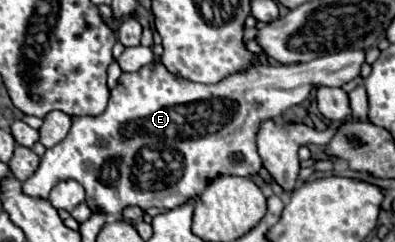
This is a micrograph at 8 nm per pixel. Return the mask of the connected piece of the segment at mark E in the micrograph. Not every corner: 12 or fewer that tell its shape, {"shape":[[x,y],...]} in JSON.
{"shape":[[363,51],[203,85],[151,63],[73,117],[23,193],[117,217],[261,169],[257,131]]}

